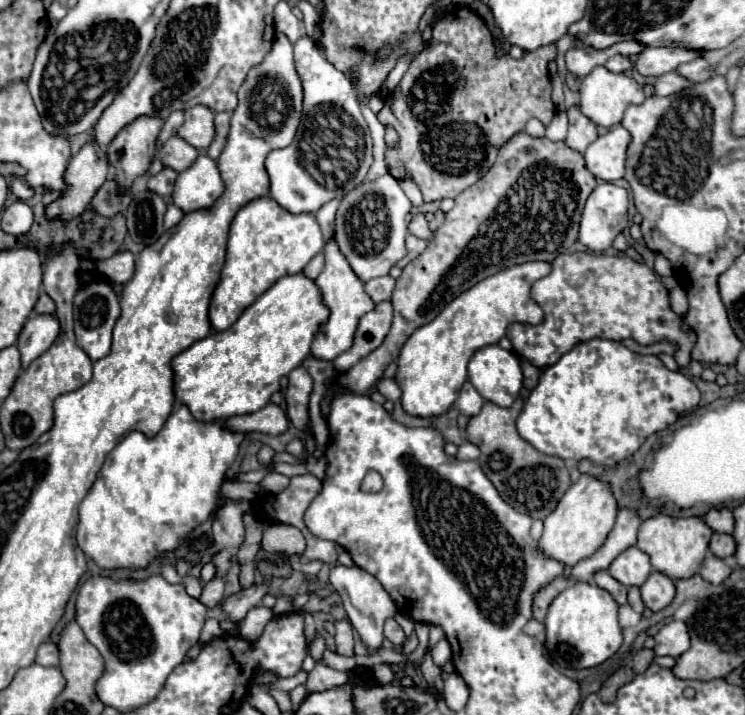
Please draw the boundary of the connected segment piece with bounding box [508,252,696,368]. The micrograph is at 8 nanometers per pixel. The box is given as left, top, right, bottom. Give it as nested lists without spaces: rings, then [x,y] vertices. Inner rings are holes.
[[[564,252],[558,254],[552,262],[552,272],[532,284],[530,296],[532,300],[544,310],[544,322],[538,326],[512,326],[508,338],[514,346],[514,352],[526,360],[530,360],[538,368],[546,368],[556,364],[566,352],[572,350],[576,342],[586,342],[592,338],[606,338],[606,340],[624,340],[632,338],[642,346],[658,344],[662,340],[676,344],[674,360],[680,368],[686,368],[692,362],[692,348],[696,344],[694,330],[684,330],[684,322],[678,314],[670,310],[668,304],[668,290],[660,282],[660,276],[650,270],[646,264],[634,262],[630,256],[606,256],[594,252]]]

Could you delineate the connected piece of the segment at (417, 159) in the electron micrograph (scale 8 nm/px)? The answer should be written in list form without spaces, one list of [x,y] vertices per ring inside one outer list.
[[[456,8],[444,14],[434,24],[428,46],[412,60],[408,72],[388,96],[388,106],[404,128],[402,144],[386,150],[384,162],[388,166],[388,174],[398,180],[410,178],[416,182],[424,202],[456,198],[488,172],[496,160],[498,148],[522,132],[530,118],[540,120],[544,126],[550,124],[556,114],[556,106],[550,100],[552,84],[546,64],[552,58],[556,58],[556,46],[542,46],[520,60],[514,60],[508,54],[498,58],[492,34],[476,12],[470,8]]]

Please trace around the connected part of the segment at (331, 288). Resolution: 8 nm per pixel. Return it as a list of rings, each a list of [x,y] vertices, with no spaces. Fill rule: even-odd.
[[[330,238],[324,244],[324,260],[326,260],[326,264],[324,264],[322,274],[316,278],[316,286],[322,292],[322,302],[330,310],[330,316],[320,326],[320,330],[316,332],[316,338],[312,342],[312,356],[322,358],[322,360],[334,360],[338,354],[342,354],[344,350],[348,350],[352,346],[358,320],[366,312],[370,312],[376,304],[364,292],[364,284],[360,282],[360,278],[356,278],[354,270],[350,268],[348,260],[340,252],[340,248],[338,248],[334,238]]]

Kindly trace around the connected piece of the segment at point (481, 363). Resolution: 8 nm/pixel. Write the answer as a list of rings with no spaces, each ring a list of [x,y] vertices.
[[[498,344],[484,346],[468,362],[468,380],[484,400],[508,408],[522,388],[520,360]]]

